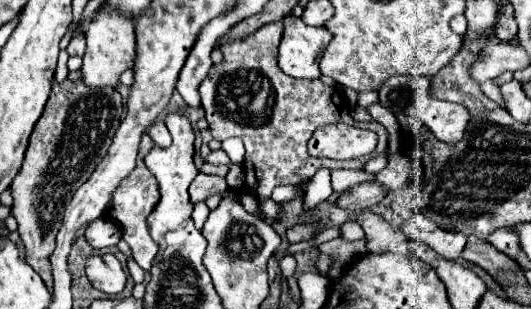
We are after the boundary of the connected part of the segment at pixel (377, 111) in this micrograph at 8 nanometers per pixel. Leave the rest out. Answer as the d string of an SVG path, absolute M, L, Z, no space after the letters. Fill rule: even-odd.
M375 102L375 104L367 106L365 110L371 114L371 118L373 118L373 120L381 122L381 124L387 128L387 132L389 132L389 146L387 146L387 154L397 152L397 150L399 150L399 134L401 134L401 128L399 128L399 124L397 124L397 120L395 120L393 112L391 112L389 108L385 108L381 102Z

